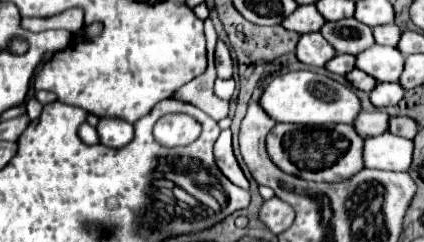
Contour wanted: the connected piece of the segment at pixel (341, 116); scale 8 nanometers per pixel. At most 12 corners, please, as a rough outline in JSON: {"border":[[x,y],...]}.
{"border":[[309,70],[287,72],[259,102],[275,122],[353,124],[349,86]]}

